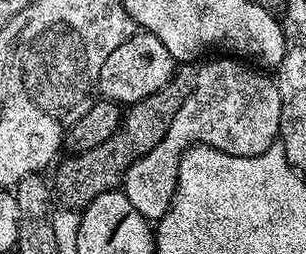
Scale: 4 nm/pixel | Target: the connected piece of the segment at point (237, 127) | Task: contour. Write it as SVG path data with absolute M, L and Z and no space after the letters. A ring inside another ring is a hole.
M216 56L213 62L202 65L196 71L196 83L194 92L178 108L178 116L166 128L166 136L158 140L150 152L146 152L124 174L122 189L126 200L142 212L142 216L149 220L158 220L167 212L176 194L176 181L178 180L178 168L180 157L192 147L193 144L201 146L213 146L227 154L242 156L243 154L264 154L266 148L270 148L280 137L280 117L282 116L282 100L275 81L267 73L245 64L232 56Z

